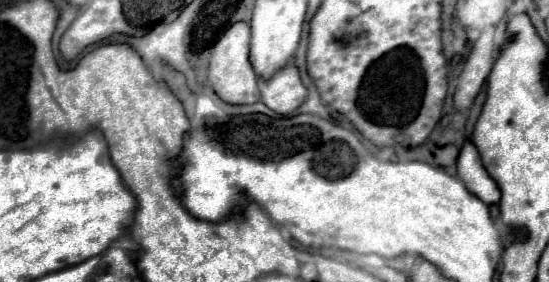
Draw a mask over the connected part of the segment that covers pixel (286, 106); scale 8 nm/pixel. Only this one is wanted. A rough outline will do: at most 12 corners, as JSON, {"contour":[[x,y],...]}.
{"contour":[[297,66],[259,78],[263,104],[289,116],[307,98]]}

